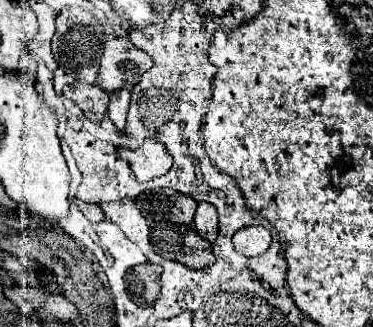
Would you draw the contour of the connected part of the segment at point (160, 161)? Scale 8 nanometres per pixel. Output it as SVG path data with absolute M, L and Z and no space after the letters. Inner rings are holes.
M145 141L139 149L133 149L133 153L129 149L119 149L119 157L133 167L139 183L165 175L173 165L169 151L157 141Z

